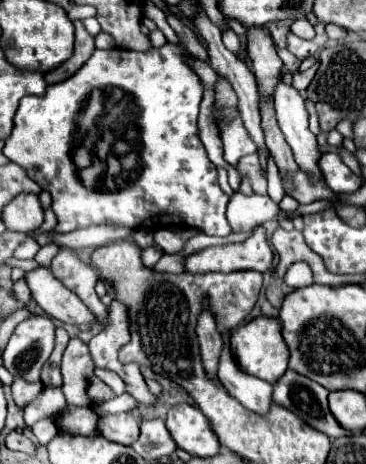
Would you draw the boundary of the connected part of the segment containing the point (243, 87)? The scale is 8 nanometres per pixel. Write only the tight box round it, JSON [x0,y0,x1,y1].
[196,17,264,147]

